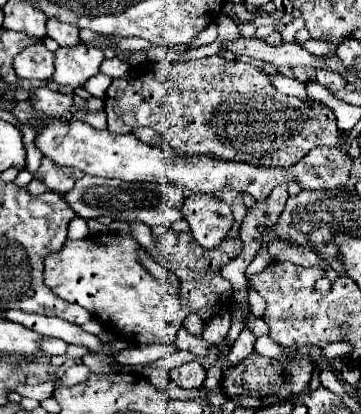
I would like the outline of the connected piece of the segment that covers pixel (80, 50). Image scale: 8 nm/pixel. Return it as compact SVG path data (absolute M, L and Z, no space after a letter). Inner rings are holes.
M81 43L73 49L59 47L55 51L53 81L59 85L59 93L73 93L77 87L99 73L99 65L105 59L103 51L93 45Z

